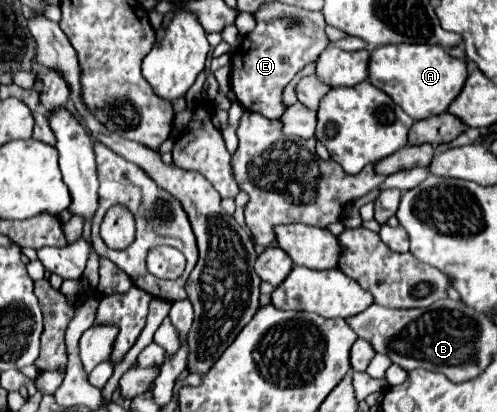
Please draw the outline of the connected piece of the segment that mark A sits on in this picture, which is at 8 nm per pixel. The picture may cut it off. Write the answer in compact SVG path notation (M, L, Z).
M383 44L371 50L369 82L383 90L413 120L423 120L447 110L461 92L467 78L463 60L449 56L441 46L425 44Z

